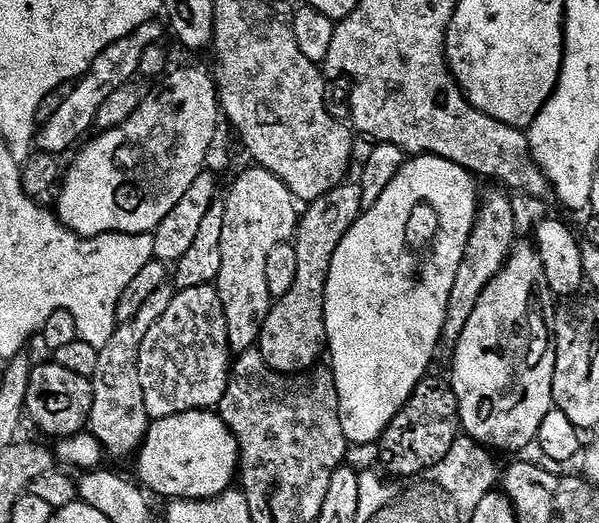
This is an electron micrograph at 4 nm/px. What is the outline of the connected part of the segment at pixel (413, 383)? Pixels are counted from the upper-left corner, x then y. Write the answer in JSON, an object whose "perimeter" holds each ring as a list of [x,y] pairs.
{"perimeter":[[[416,155],[405,160],[401,169],[389,186],[379,195],[373,206],[365,208],[360,217],[349,227],[345,238],[334,252],[333,263],[330,264],[329,279],[325,293],[325,335],[327,337],[326,353],[332,356],[330,368],[338,387],[338,403],[342,431],[346,435],[349,446],[375,446],[383,437],[390,423],[402,411],[402,407],[410,399],[410,395],[418,387],[418,383],[429,376],[432,360],[436,357],[436,348],[440,345],[440,336],[444,333],[444,324],[448,321],[448,304],[452,301],[452,293],[456,289],[458,267],[462,263],[462,255],[466,251],[466,243],[470,239],[470,231],[476,222],[478,193],[476,197],[477,178],[467,169],[458,167],[458,163],[450,163],[450,159],[442,159],[431,155]]]}

